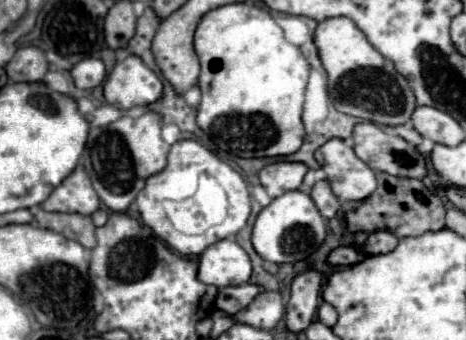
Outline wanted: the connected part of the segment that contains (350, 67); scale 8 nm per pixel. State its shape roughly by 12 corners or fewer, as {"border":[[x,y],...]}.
{"border":[[353,20],[319,22],[315,46],[339,112],[383,126],[417,104]]}

